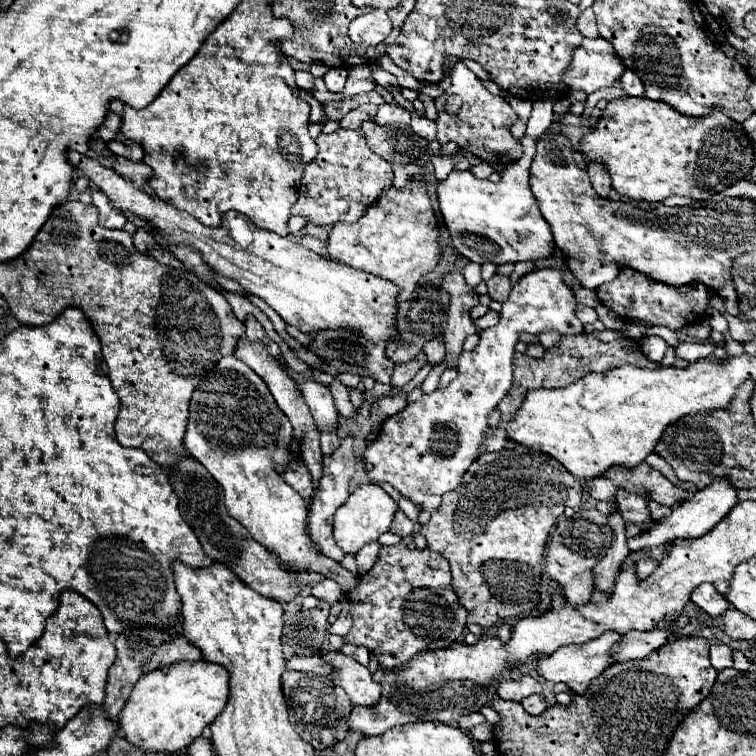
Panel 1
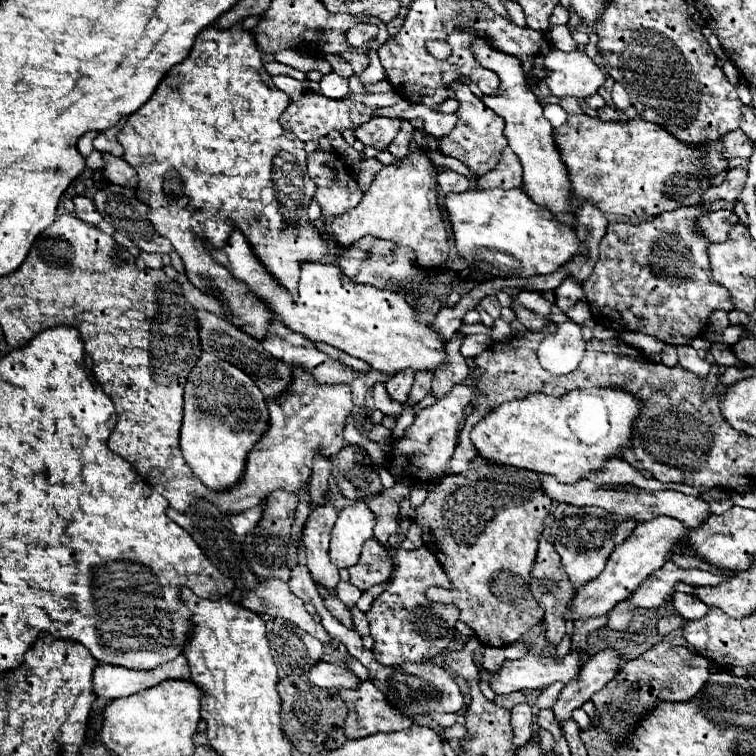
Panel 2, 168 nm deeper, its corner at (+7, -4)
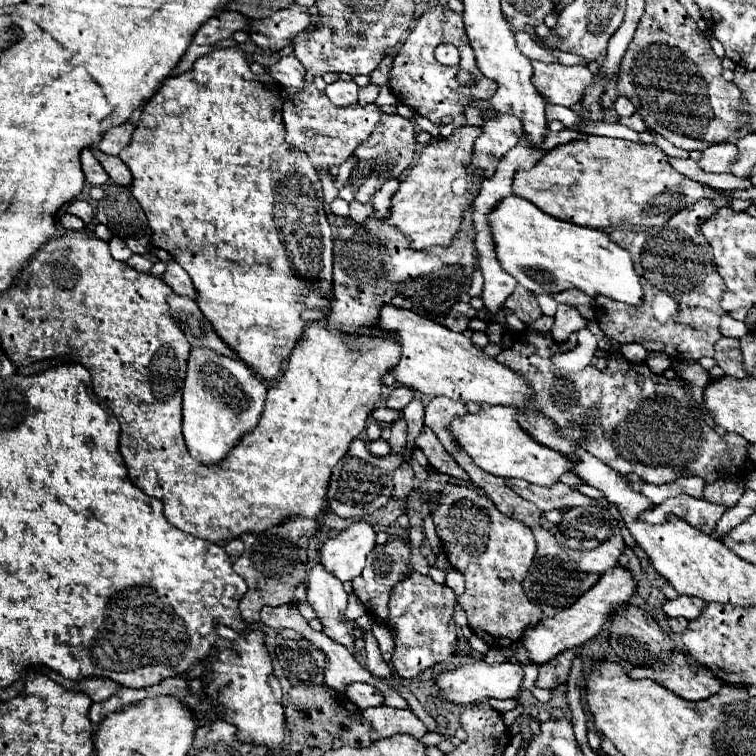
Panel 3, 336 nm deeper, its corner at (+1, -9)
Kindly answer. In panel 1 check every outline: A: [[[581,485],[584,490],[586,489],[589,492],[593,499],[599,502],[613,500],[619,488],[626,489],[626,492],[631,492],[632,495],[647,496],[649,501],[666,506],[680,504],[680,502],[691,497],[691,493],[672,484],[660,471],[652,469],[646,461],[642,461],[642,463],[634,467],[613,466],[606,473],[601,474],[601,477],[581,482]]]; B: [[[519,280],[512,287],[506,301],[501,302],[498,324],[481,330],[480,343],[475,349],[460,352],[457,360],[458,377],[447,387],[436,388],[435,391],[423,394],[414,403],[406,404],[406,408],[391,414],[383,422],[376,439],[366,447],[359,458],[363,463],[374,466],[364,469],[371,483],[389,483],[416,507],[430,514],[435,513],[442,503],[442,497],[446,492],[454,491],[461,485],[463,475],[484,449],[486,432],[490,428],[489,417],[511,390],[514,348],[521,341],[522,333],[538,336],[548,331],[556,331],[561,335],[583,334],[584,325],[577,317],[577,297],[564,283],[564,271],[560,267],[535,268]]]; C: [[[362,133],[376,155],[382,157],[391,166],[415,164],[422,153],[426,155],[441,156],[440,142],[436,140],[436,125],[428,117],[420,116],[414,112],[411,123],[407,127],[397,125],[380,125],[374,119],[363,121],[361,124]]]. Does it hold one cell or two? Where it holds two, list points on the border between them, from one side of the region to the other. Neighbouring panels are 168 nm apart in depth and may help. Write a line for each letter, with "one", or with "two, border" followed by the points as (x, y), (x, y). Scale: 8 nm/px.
A: one
B: one
C: two, border (408, 126), (428, 141), (428, 147), (433, 154)

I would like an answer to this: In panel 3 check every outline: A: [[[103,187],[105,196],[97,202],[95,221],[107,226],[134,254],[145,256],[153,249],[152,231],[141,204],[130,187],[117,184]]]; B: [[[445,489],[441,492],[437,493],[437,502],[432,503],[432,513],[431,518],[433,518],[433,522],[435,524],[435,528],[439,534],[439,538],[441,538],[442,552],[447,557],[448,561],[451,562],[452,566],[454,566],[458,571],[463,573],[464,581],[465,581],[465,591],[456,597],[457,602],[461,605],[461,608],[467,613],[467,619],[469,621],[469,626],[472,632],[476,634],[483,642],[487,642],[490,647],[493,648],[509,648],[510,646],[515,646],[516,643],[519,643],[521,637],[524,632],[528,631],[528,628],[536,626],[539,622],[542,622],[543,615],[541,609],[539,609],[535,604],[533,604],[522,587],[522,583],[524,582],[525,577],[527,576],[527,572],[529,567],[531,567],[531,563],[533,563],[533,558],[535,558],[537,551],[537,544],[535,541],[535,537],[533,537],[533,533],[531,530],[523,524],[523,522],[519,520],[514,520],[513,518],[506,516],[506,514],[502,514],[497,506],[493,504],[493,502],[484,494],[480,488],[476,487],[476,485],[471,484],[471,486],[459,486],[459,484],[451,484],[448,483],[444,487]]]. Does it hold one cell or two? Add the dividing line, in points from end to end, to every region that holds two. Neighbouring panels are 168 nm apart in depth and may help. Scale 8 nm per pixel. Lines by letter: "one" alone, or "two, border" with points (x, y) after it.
A: one
B: one

